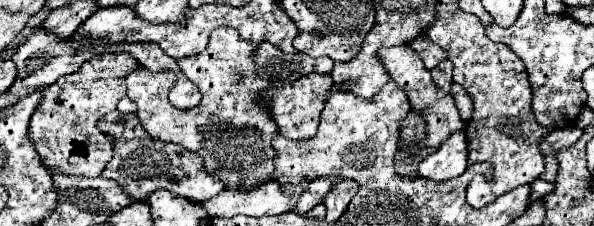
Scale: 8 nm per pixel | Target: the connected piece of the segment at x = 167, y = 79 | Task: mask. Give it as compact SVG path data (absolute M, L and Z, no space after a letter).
M224 28L222 46L208 46L208 54L180 60L180 70L202 94L200 104L186 112L178 112L168 99L170 88L176 82L174 72L151 73L140 66L126 78L128 98L138 104L140 124L150 138L174 142L198 152L204 156L206 168L210 168L214 176L226 180L226 188L256 188L258 184L272 180L274 172L274 148L270 140L278 134L278 128L274 128L274 120L270 120L270 116L258 108L258 100L254 100L256 92L266 88L266 80L255 71L253 58L257 47L258 44L240 38L234 28Z

